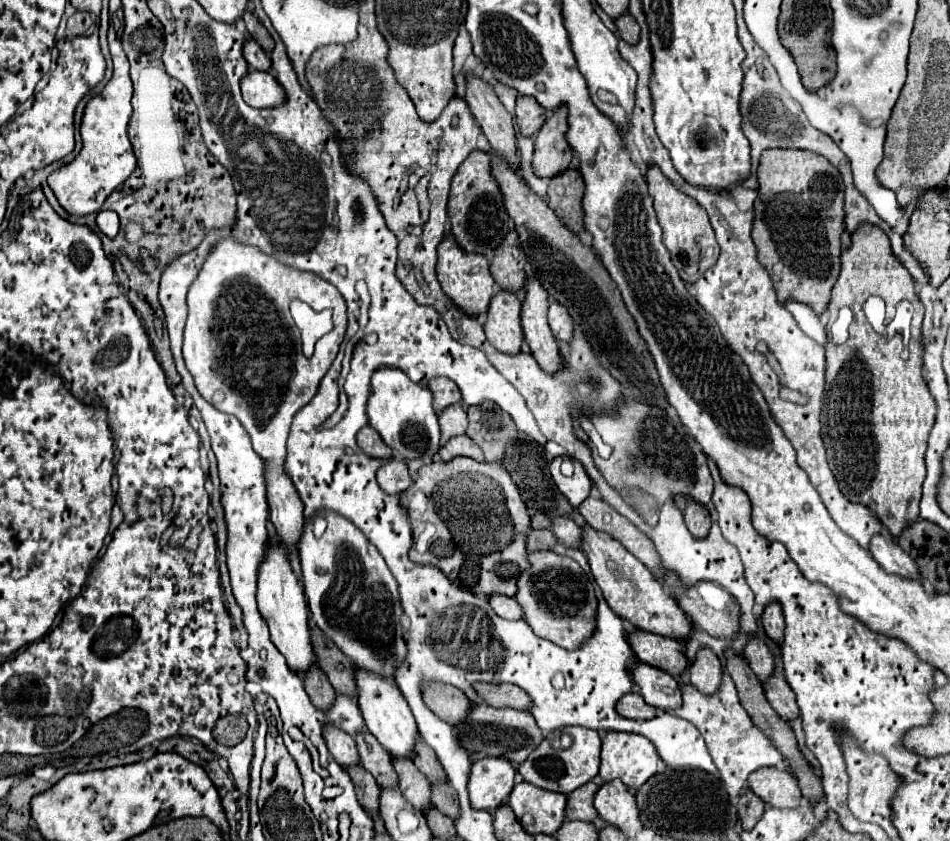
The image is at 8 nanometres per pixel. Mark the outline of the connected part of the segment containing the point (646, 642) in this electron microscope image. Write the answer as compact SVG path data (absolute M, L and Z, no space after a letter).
M634 629L632 633L628 633L628 643L632 645L632 651L636 651L636 657L642 663L658 667L670 673L672 677L680 677L680 673L688 665L684 655L684 645L678 639Z

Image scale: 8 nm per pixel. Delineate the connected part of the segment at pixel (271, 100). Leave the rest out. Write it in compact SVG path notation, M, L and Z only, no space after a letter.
M248 71L242 81L242 97L250 107L266 109L266 107L278 107L286 101L286 93L276 81L274 75L268 71Z

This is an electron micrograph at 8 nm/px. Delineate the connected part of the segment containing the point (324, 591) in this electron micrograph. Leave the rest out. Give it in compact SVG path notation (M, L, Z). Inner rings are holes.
M322 511L328 527L322 537L312 535L312 525L304 523L298 541L298 553L304 575L304 595L314 623L352 659L356 667L374 671L382 677L394 677L394 669L406 657L402 639L402 607L398 583L390 573L378 549L358 531L352 521L334 511ZM324 569L324 573L316 573Z

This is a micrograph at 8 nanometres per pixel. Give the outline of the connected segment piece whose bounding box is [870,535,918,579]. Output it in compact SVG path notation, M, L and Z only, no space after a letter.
M884 535L872 537L870 553L876 559L876 563L880 563L880 567L886 569L888 573L918 579L916 561L912 561L912 557L908 557L908 553L904 553L904 549L900 549L900 545L886 539Z

